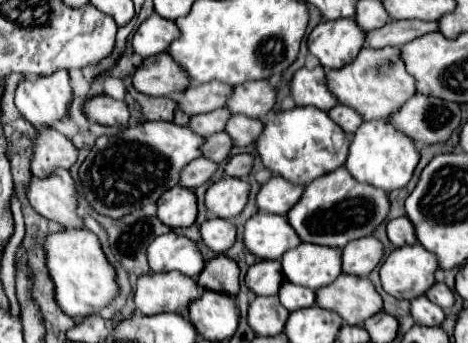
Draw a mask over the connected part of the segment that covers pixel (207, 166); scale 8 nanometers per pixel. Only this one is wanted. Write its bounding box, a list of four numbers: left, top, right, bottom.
[180,157,218,189]

